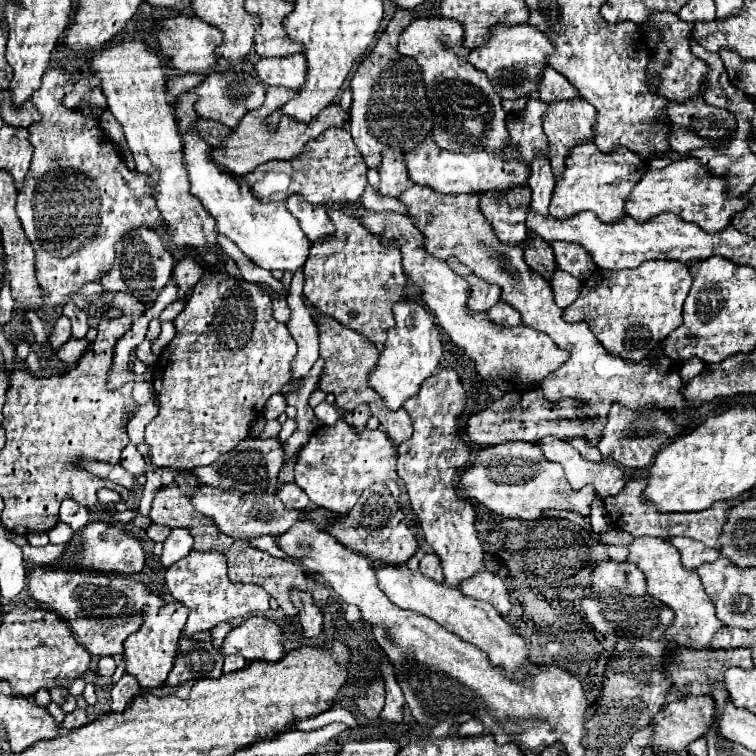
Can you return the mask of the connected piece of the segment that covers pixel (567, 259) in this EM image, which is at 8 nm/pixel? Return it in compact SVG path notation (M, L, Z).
M556 242L556 244L552 244L552 248L554 248L556 264L560 270L566 270L580 280L588 280L594 274L596 264L594 264L592 256L588 256L588 252L584 252L584 248L576 246L576 244L564 244L564 242Z

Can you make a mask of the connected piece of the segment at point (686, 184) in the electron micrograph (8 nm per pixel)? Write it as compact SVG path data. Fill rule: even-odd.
M678 160L672 162L668 168L662 170L648 170L642 180L634 186L632 194L626 200L626 214L634 220L650 220L662 212L674 212L686 222L694 222L706 232L720 232L724 230L732 216L744 208L748 200L744 196L740 198L728 198L724 196L724 180L716 180L716 176L708 176L704 168L700 168L698 160ZM696 172L700 178L696 180Z

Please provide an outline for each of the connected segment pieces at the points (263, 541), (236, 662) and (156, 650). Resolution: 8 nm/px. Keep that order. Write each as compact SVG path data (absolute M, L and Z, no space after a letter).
M262 536L262 538L256 538L256 540L248 540L248 542L250 542L252 546L258 546L258 548L264 550L264 552L276 556L276 558L284 558L284 556L286 556L286 552L284 552L280 546L276 546L278 542L272 540L272 536Z
M226 656L224 672L226 672L226 674L228 674L228 672L236 672L236 670L246 668L246 666L248 666L248 662L246 662L244 658L240 658L240 656Z
M168 600L164 608L148 608L148 612L144 612L144 624L140 626L140 630L128 636L128 640L124 642L124 670L126 674L134 676L142 688L158 688L166 682L178 654L178 640L186 620L188 608L184 608L176 600Z

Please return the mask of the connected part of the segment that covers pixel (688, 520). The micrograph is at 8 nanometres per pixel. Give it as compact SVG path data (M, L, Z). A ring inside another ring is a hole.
M630 480L616 496L604 498L604 506L612 518L612 522L622 528L624 532L630 532L632 536L652 536L652 538L672 538L672 536L688 536L692 540L702 542L704 546L716 548L724 520L726 520L726 510L730 508L728 502L724 504L714 504L708 508L708 512L680 512L680 514L662 514L652 508L652 504L642 504L640 496L646 488L648 480Z

